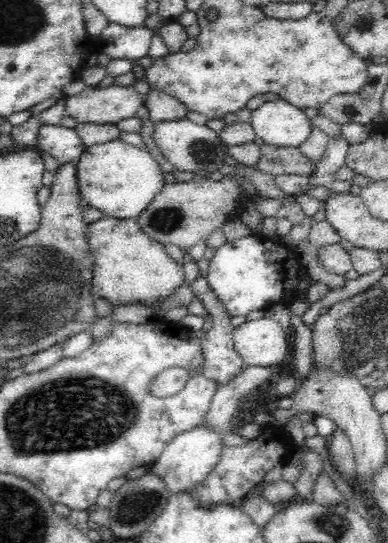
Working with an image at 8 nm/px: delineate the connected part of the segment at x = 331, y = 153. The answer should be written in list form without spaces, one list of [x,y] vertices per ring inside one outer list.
[[[340,135],[329,139],[323,156],[317,160],[313,172],[308,175],[307,189],[325,188],[330,192],[349,192],[353,180],[341,181],[336,179],[336,172],[344,165],[347,148],[350,144]]]

